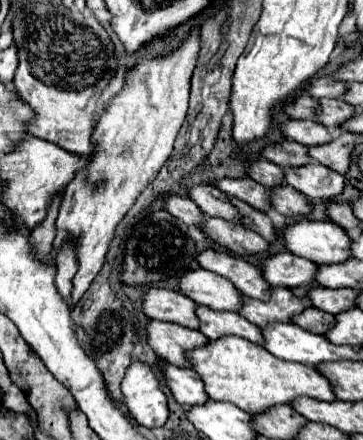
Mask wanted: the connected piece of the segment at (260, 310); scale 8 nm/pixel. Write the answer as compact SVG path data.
M273 287L271 301L255 301L249 299L243 305L243 311L239 311L245 319L259 327L267 327L271 323L291 323L293 317L303 313L305 309L313 307L311 303L305 303L301 297L293 295L289 289Z

